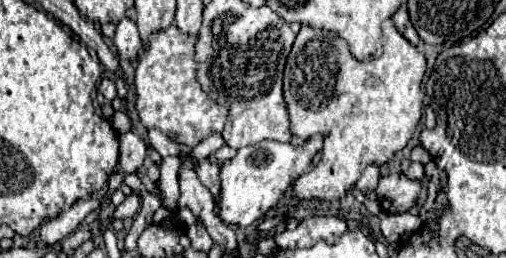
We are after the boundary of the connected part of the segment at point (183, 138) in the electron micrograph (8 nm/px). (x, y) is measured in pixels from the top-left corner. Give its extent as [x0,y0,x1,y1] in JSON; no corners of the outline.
[134,25,226,147]

